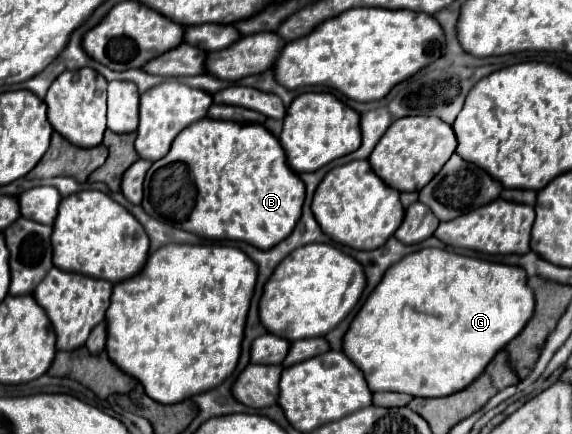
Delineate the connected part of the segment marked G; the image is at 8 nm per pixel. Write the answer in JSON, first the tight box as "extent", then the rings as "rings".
{"extent":[343,247,533,397],"rings":[[[437,247],[421,249],[387,269],[343,335],[343,353],[361,369],[371,391],[447,397],[473,383],[495,353],[521,333],[533,315],[533,305],[533,291],[521,267],[463,257]]]}

